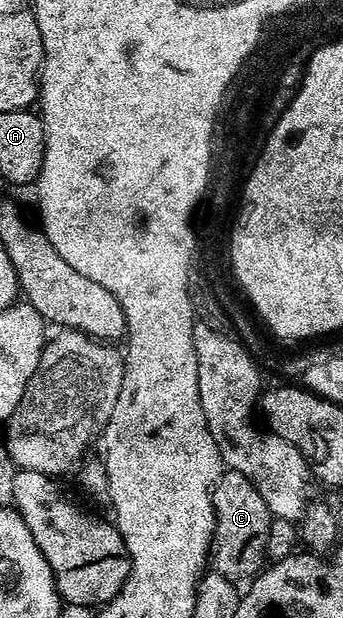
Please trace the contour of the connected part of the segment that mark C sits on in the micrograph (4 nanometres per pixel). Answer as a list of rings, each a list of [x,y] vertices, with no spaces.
[[[226,470],[211,493],[214,507],[214,531],[208,552],[210,568],[234,583],[249,581],[262,570],[265,563],[264,538],[273,516],[249,479],[241,473]]]

